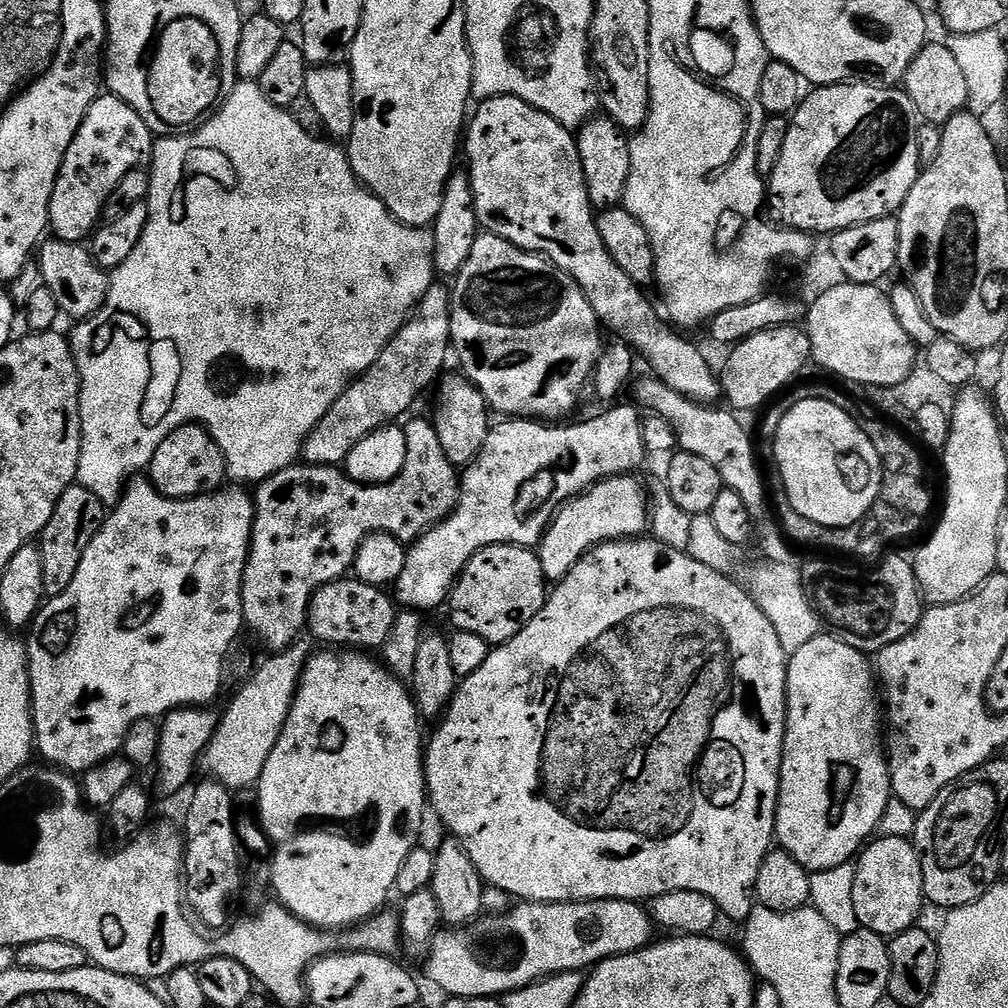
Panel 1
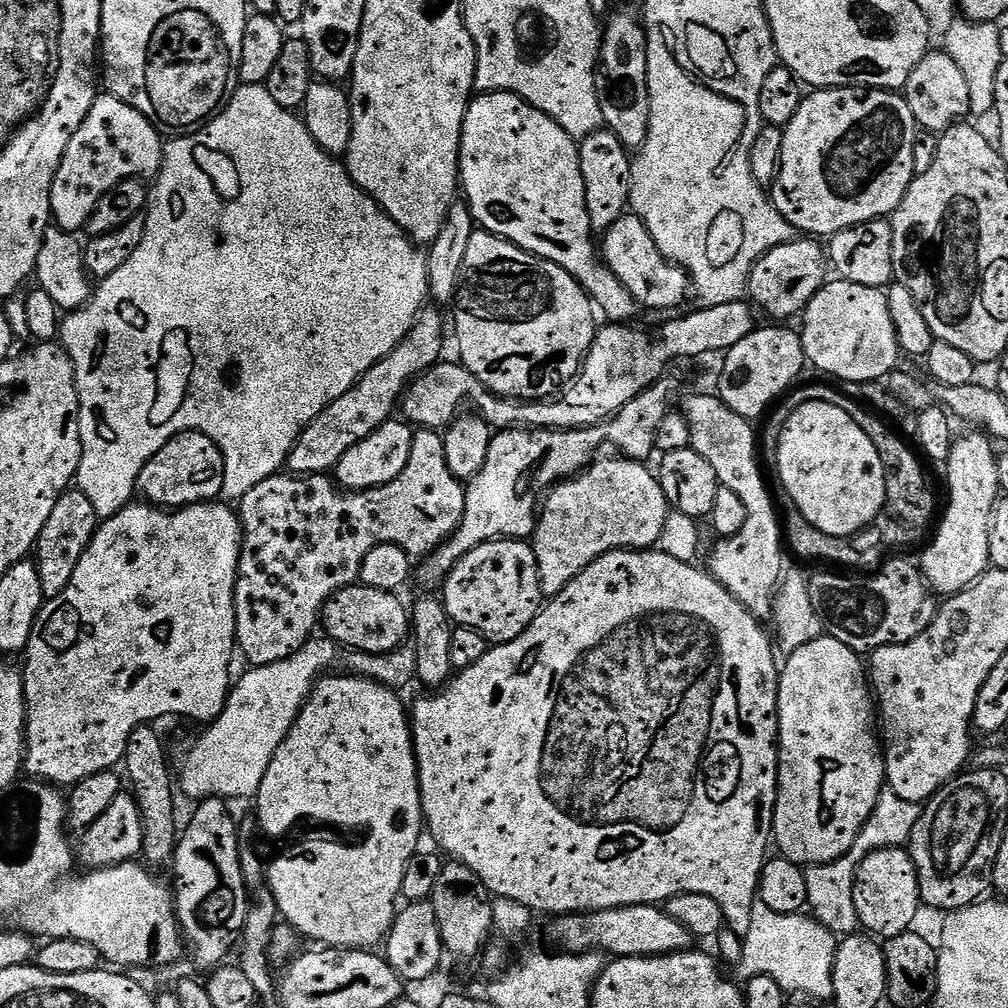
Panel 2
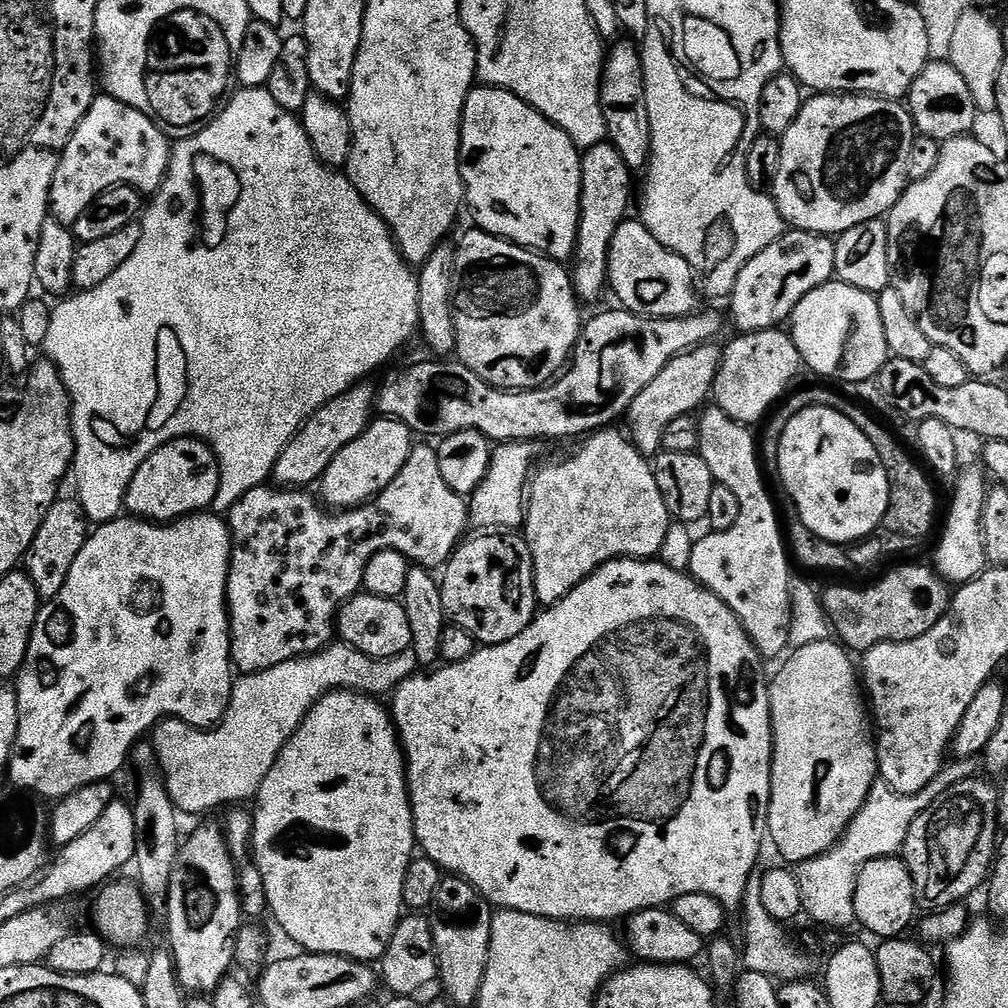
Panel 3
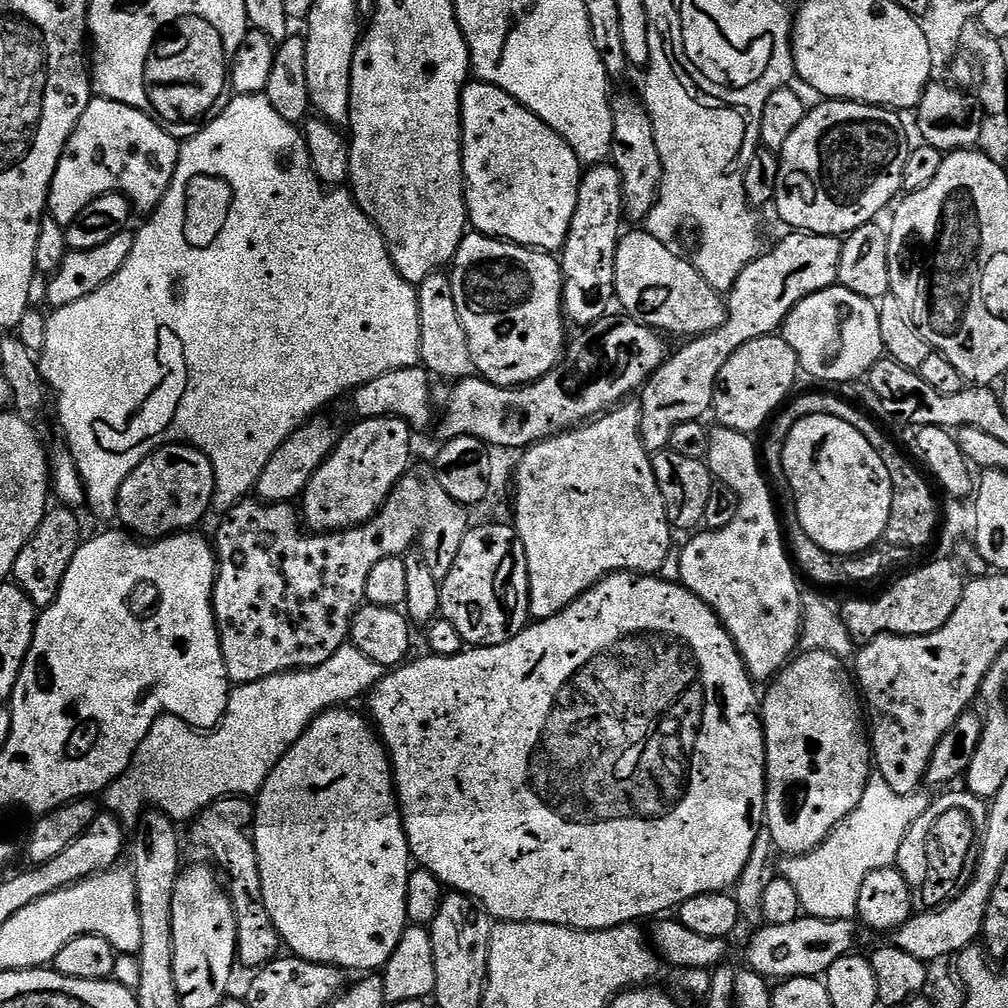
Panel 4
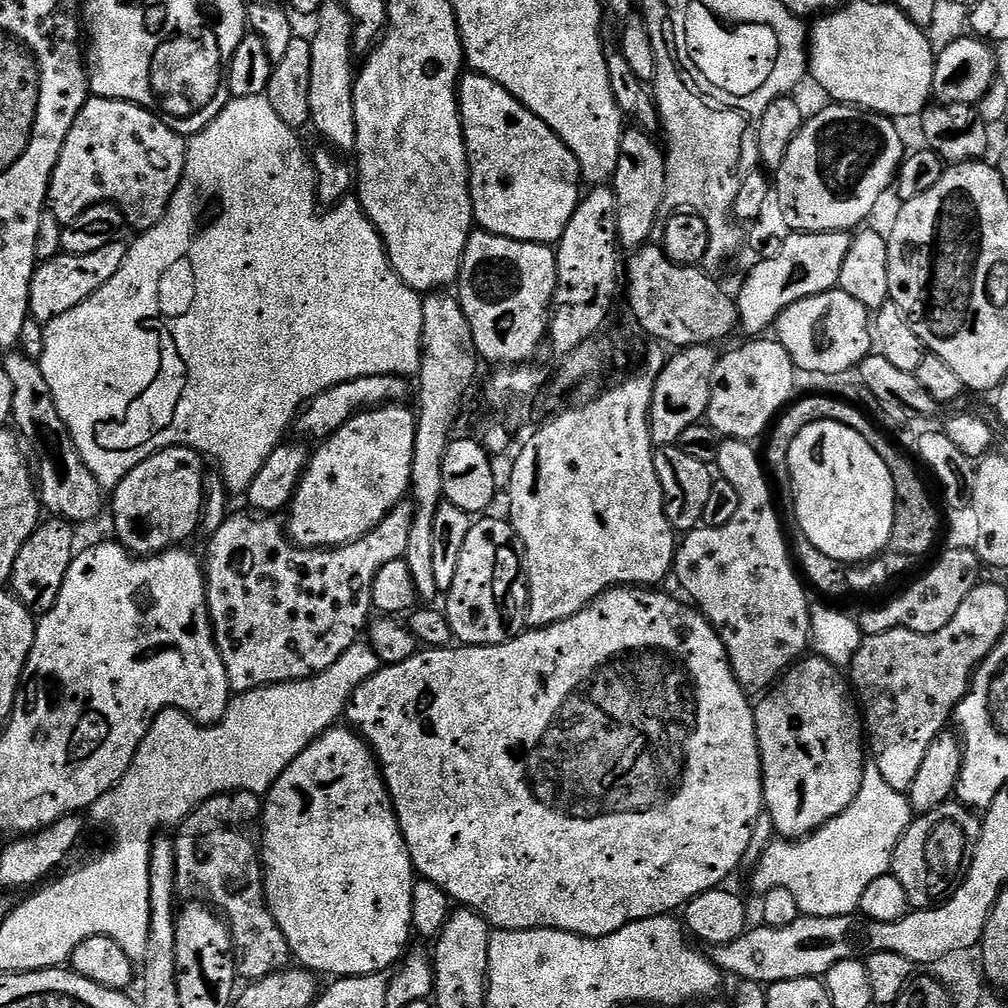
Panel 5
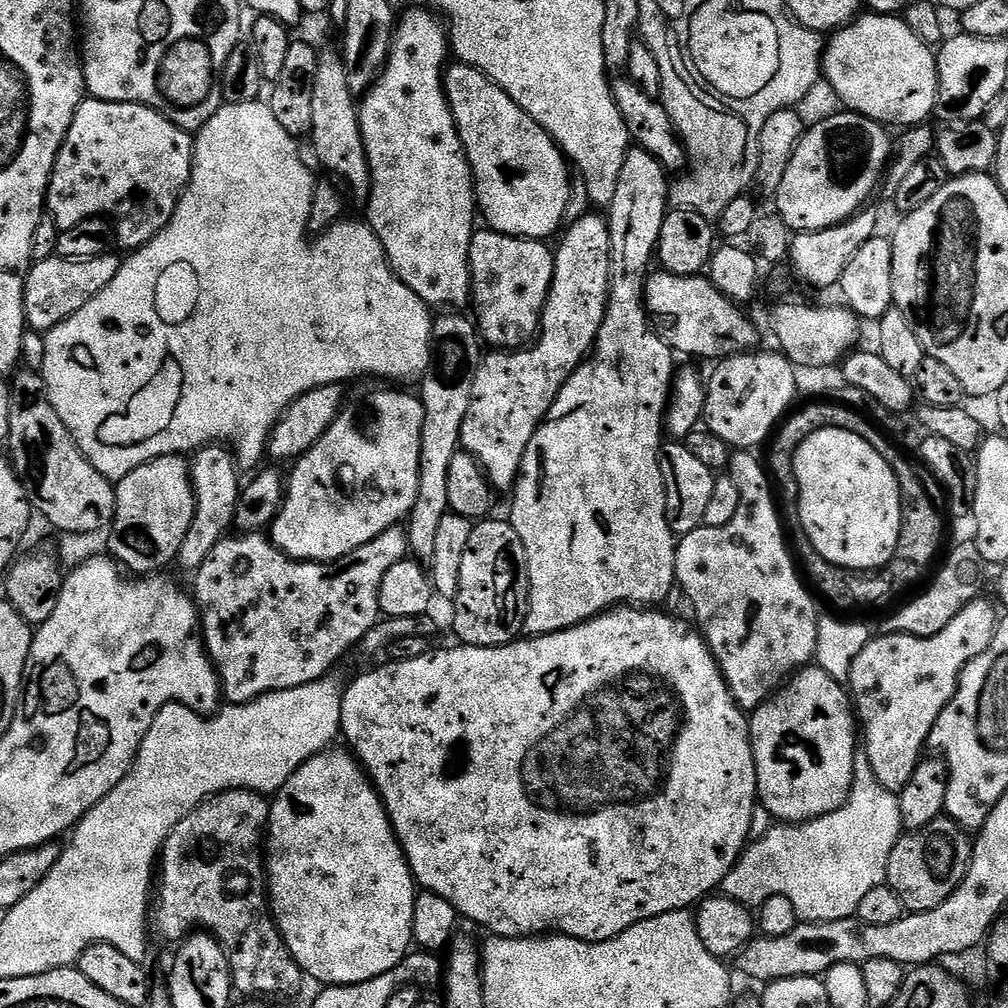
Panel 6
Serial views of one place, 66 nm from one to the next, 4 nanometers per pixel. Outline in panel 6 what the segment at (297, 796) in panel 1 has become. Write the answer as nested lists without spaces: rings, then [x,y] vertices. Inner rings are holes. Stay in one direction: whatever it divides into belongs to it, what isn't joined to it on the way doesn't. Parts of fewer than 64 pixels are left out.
[[[325,750],[314,758],[310,758],[282,786],[274,793],[268,809],[268,826],[266,829],[266,891],[272,909],[272,919],[276,921],[276,927],[280,930],[280,936],[286,942],[290,954],[298,962],[305,977],[321,980],[321,985],[335,986],[338,984],[357,984],[366,982],[370,978],[378,978],[378,974],[386,974],[394,970],[406,959],[413,947],[412,923],[414,922],[414,902],[418,885],[412,877],[412,871],[408,865],[408,859],[404,857],[404,851],[400,845],[400,839],[396,837],[396,831],[376,793],[376,788],[368,778],[368,773],[360,766],[360,761],[352,755],[351,751],[332,752]]]

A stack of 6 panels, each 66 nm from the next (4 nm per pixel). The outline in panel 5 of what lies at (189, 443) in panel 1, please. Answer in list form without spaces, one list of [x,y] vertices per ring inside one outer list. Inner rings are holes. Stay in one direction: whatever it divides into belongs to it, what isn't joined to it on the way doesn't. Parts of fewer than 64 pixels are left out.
[[[163,448],[146,458],[111,493],[110,511],[114,518],[115,539],[133,556],[157,556],[169,548],[183,545],[201,527],[201,513],[204,511],[206,495],[205,457],[192,448]]]

